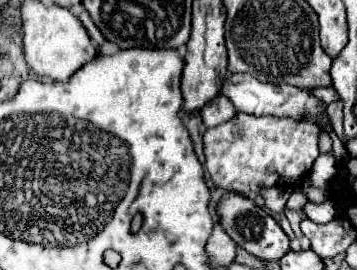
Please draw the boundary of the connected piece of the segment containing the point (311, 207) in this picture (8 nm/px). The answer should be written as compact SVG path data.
M327 199L321 204L313 204L313 202L308 201L303 211L313 222L323 224L333 220L338 215L339 206L332 203L331 199Z

